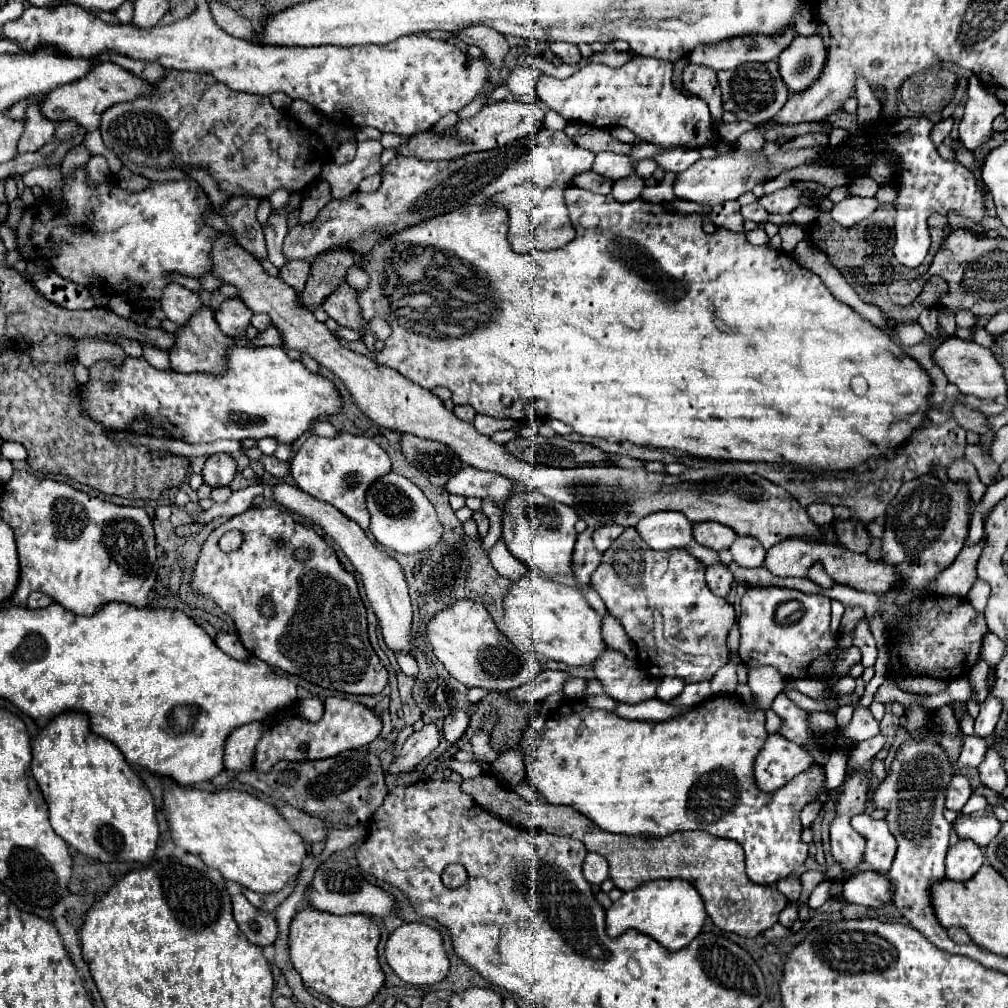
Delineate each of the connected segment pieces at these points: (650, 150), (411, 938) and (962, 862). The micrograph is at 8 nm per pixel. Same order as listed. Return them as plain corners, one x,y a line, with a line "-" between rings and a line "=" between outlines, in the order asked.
641,142
632,149
631,156
636,160
641,160
655,156
656,154
660,154
660,152
665,152
666,150
666,148
654,146
654,144
=
422,922
402,924
398,930
394,930
390,934
388,944
386,944
386,960
400,980
414,984
414,986
436,984
440,980
444,980
450,970
450,960
444,950
442,934
436,928
422,924
=
960,840
948,850
946,878
956,882
966,882
980,870
982,862
984,862
984,854
980,846
972,844
972,840

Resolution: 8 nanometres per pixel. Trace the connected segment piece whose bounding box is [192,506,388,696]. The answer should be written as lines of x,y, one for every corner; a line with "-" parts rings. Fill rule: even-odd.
250,508
218,526
200,550
192,586
194,592
216,600
216,604
234,620
242,644
266,664
288,674
298,674
316,686
346,694
376,696
384,690
388,672
368,642
366,608
358,594
356,578
338,562
334,548
316,534
316,530
296,522
286,508
-
230,530
242,532
242,546
236,552
222,552
218,540
-
300,542
314,552
304,564
294,560
294,550
300,548

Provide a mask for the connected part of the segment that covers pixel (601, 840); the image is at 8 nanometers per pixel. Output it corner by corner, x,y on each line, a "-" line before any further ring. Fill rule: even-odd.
482,774
472,780
462,782
462,792
470,794
478,806
492,812
492,816
524,830
542,830
556,836
570,836
580,840
588,852
596,852
608,860
610,878
622,890
634,890
640,884
658,878
682,878
692,882
704,900
710,920
726,930
736,932
746,938
754,938
778,922
778,914
786,908
788,900
774,886
760,886
748,880
744,872
744,850
738,842
712,836
702,830
676,832
666,838
654,836
624,836
600,830
584,814
570,806
552,806
544,800
530,804
516,792
500,786
496,776
-
700,836
700,838
696,838

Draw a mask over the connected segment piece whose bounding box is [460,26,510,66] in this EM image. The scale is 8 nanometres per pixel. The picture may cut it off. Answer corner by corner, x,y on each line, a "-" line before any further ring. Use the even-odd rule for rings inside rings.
470,26
460,32
460,40
466,44
476,44
492,66
500,66
510,50
506,38
488,26

